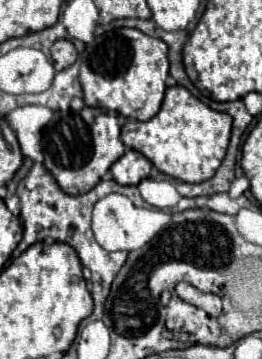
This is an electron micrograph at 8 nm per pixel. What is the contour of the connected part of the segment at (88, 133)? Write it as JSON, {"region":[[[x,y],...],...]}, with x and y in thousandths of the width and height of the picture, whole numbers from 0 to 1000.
{"region":[[[317,301],[309,312],[225,312],[164,362],[164,429],[172,462],[233,518],[248,540],[294,546],[340,535],[385,490],[477,429],[462,396],[462,357],[477,329],[454,318],[408,318],[370,301]]]}

